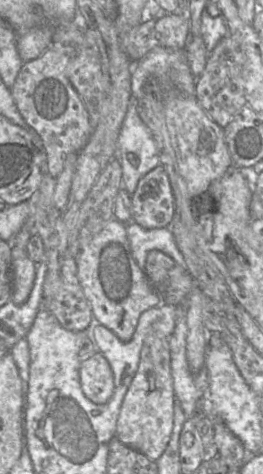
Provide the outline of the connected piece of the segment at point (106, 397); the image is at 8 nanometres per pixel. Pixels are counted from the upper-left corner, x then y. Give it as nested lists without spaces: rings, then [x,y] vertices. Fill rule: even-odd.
[[[97,351],[87,360],[80,362],[79,379],[84,395],[93,403],[106,404],[113,396],[113,372],[101,352]]]

